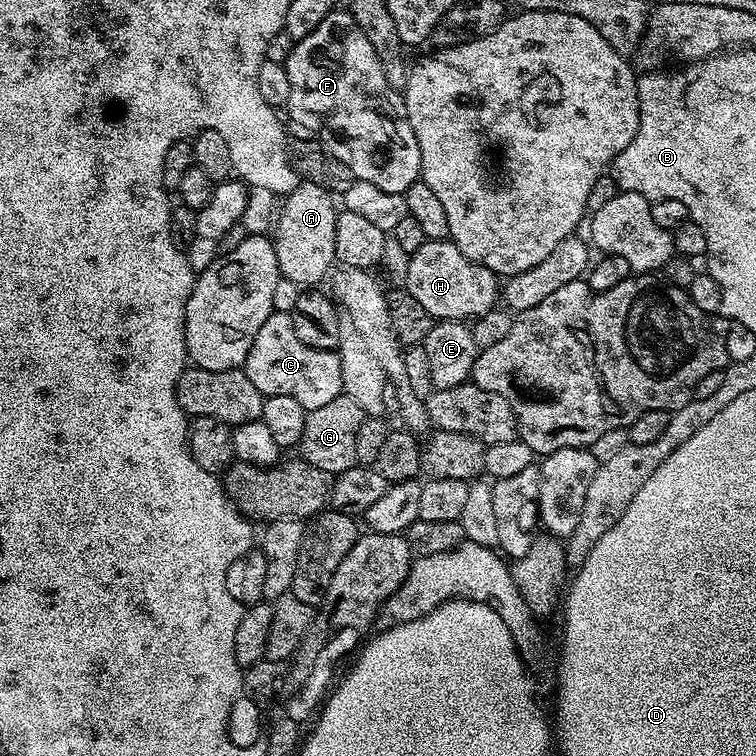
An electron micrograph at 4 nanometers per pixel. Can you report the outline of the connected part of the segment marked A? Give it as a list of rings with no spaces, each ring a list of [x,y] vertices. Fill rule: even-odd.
[[[301,179],[299,186],[284,197],[285,206],[281,217],[274,227],[274,254],[278,258],[278,270],[283,279],[300,285],[308,290],[329,279],[337,263],[335,252],[334,228],[338,213],[333,193],[314,182]]]

